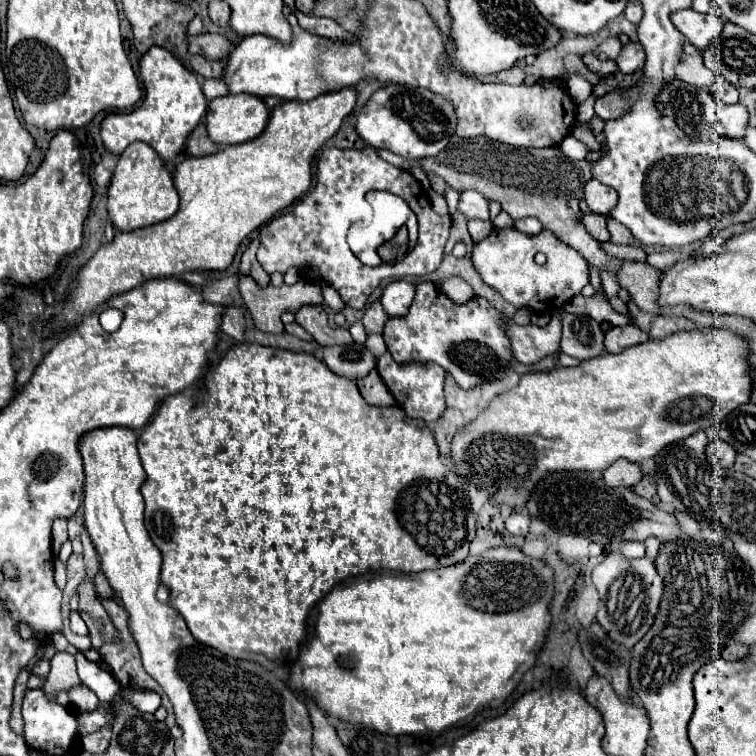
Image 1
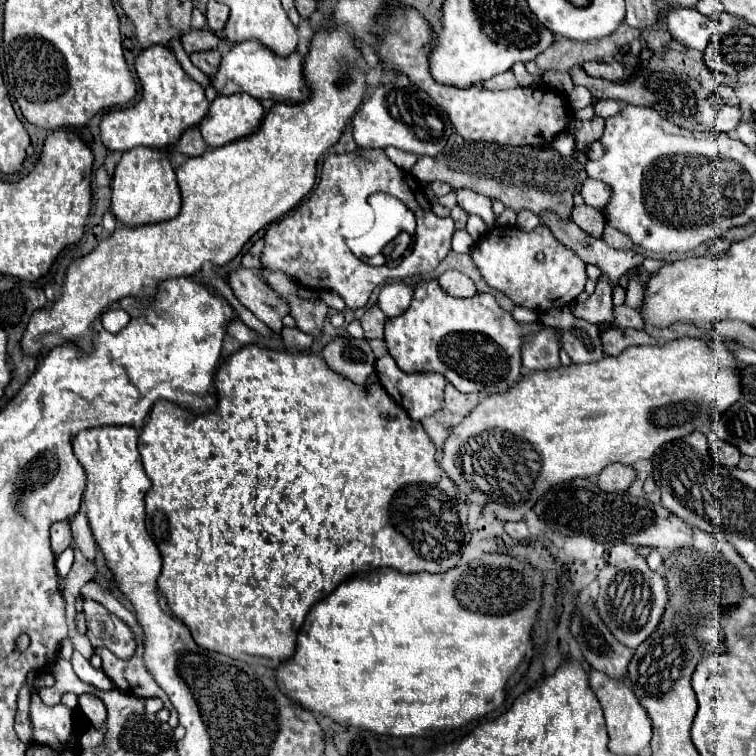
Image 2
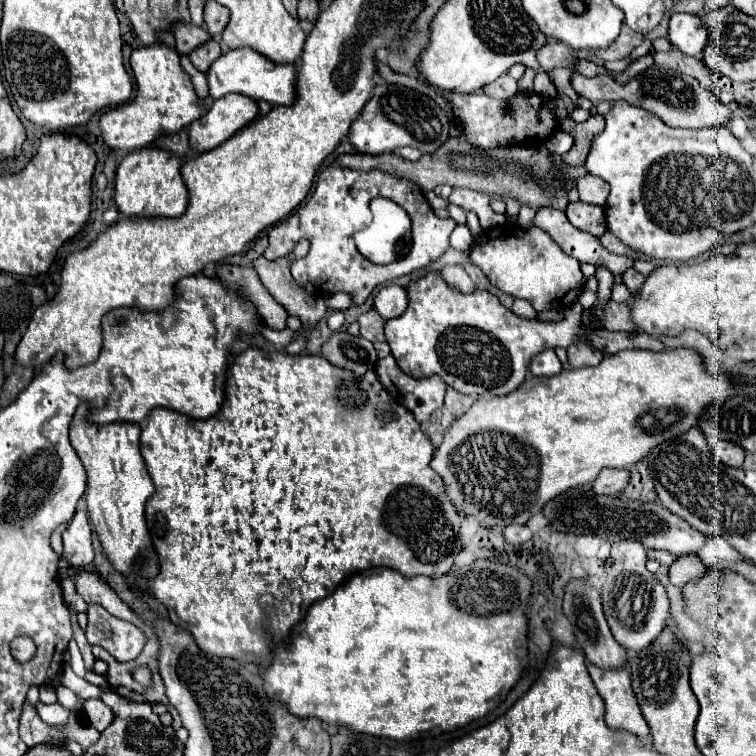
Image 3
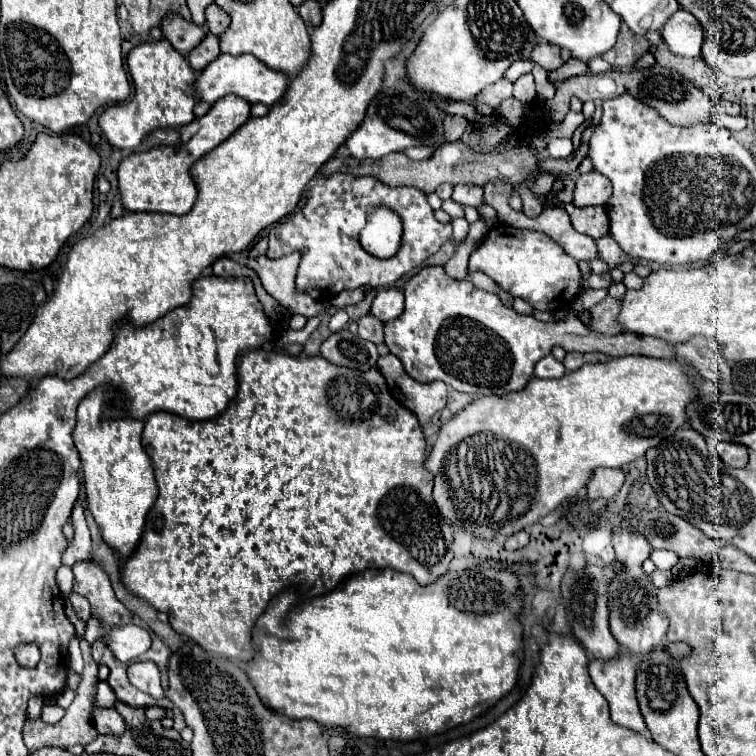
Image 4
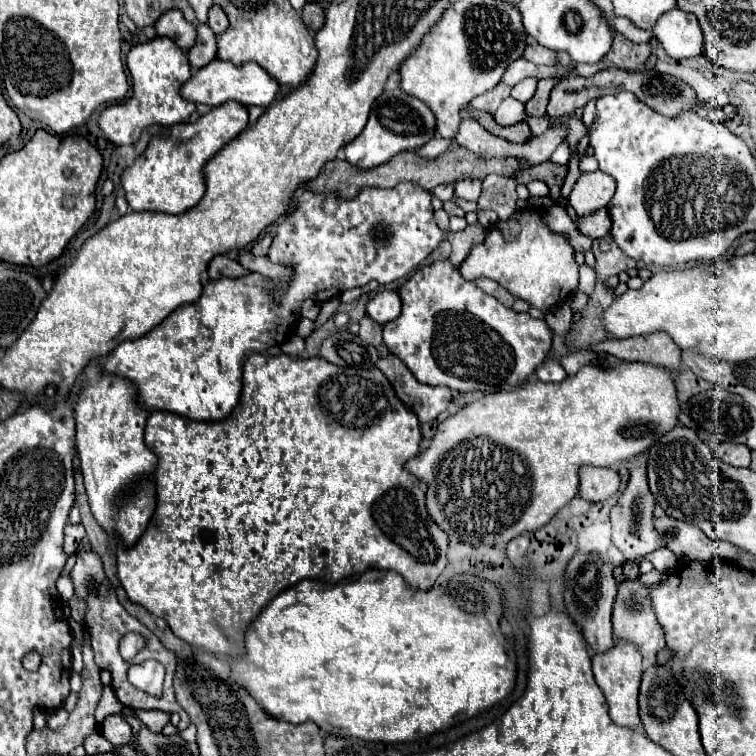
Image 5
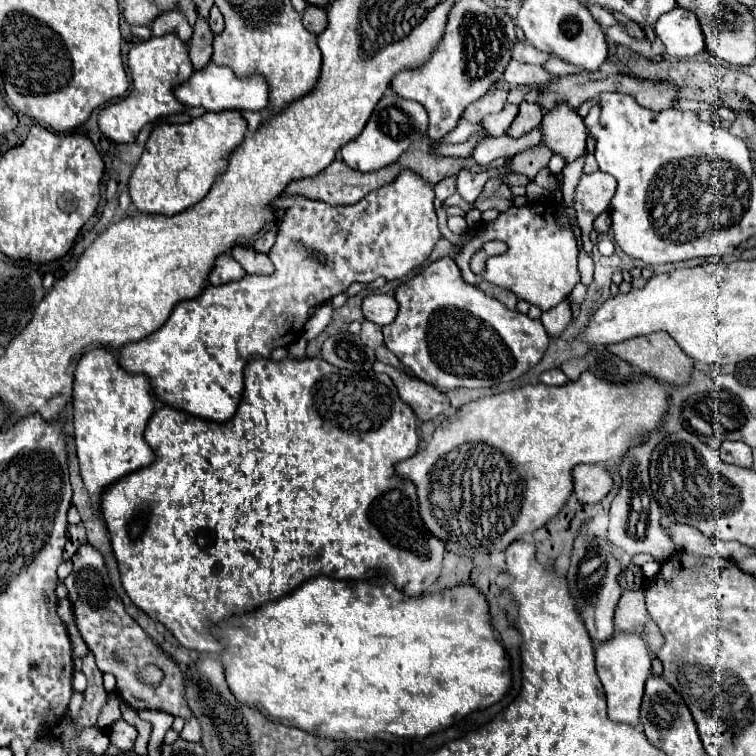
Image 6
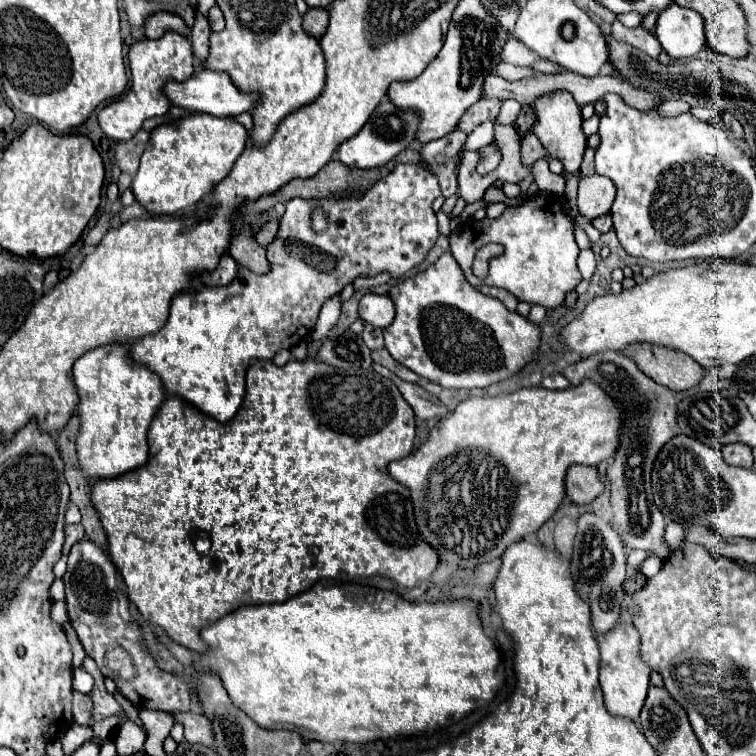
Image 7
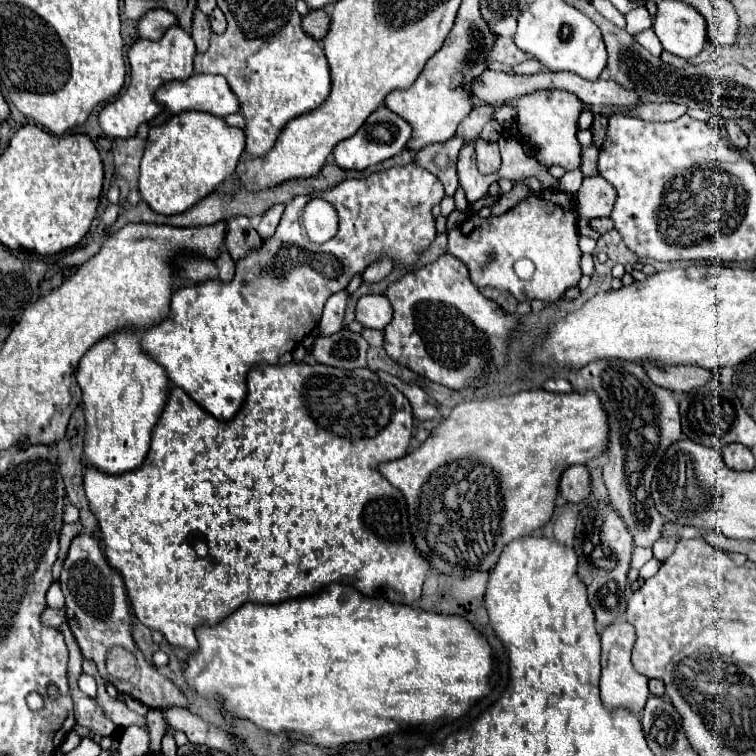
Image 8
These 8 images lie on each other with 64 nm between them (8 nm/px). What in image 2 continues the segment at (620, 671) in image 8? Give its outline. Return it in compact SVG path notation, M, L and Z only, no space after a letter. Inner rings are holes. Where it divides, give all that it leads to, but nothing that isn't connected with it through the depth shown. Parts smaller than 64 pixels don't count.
M590 668L590 686L592 686L594 694L598 696L602 710L604 710L606 728L608 728L608 736L610 736L608 748L616 754L640 754L650 744L652 728L650 728L650 720L648 720L644 708L636 700L626 678L624 680L612 680L604 672L596 672L594 668Z

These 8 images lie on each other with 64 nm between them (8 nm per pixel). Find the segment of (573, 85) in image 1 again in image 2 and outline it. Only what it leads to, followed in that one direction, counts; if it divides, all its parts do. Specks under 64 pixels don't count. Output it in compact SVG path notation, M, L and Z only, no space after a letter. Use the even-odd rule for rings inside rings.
M574 86L574 90L572 90L570 96L568 96L568 102L570 102L570 106L572 106L574 110L578 110L578 108L590 106L590 104L592 104L592 96L590 96L590 92L588 92L586 88Z

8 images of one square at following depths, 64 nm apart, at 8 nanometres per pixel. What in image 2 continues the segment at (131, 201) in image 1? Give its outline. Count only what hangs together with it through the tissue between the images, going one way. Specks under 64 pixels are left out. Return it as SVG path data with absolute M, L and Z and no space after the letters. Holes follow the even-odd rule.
M138 146L122 154L112 180L112 212L126 226L152 224L178 216L182 208L182 194L176 172L166 152Z

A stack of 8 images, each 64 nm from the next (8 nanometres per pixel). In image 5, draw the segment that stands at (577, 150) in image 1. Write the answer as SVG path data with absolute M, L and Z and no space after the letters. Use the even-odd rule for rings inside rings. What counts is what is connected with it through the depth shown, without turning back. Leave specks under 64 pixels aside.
M560 144L560 146L554 150L554 154L550 156L550 162L552 162L552 164L558 164L558 166L566 166L568 160L570 160L570 152L568 152L568 148L566 148L564 144Z

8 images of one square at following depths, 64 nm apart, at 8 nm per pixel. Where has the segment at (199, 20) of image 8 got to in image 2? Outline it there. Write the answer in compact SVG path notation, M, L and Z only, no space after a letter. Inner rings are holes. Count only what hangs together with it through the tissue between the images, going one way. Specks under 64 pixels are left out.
M204 50L190 54L190 60L196 68L200 68L206 76L212 76L220 64L220 50Z

